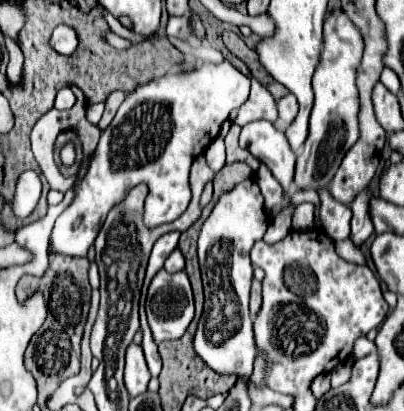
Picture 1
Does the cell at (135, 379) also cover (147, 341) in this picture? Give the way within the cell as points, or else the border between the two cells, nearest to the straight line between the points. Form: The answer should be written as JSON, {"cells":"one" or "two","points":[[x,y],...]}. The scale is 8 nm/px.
{"cells":"two","points":[[141,344],[148,368],[151,372],[151,377]]}

